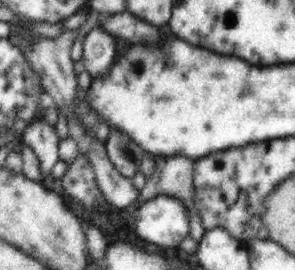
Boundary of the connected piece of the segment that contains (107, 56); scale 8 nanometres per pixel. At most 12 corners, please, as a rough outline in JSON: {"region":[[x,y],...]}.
{"region":[[101,26],[84,38],[85,70],[91,78],[109,71],[117,37]]}

